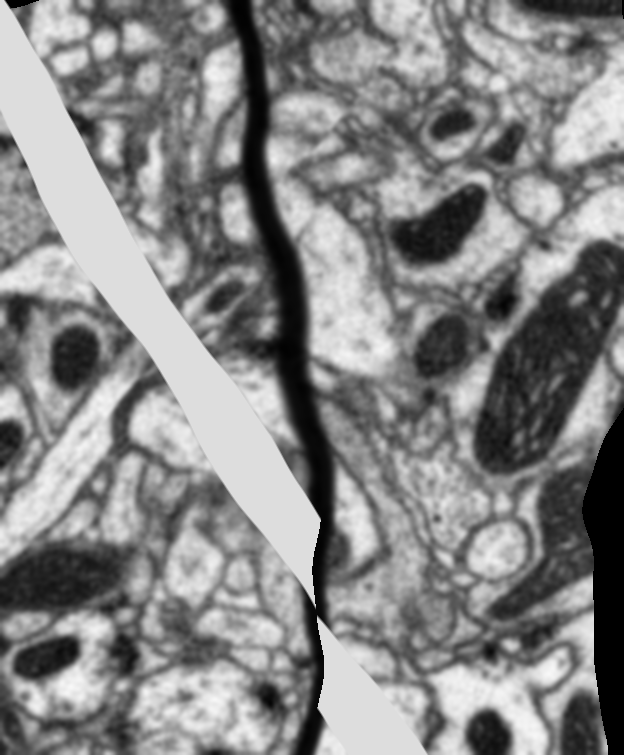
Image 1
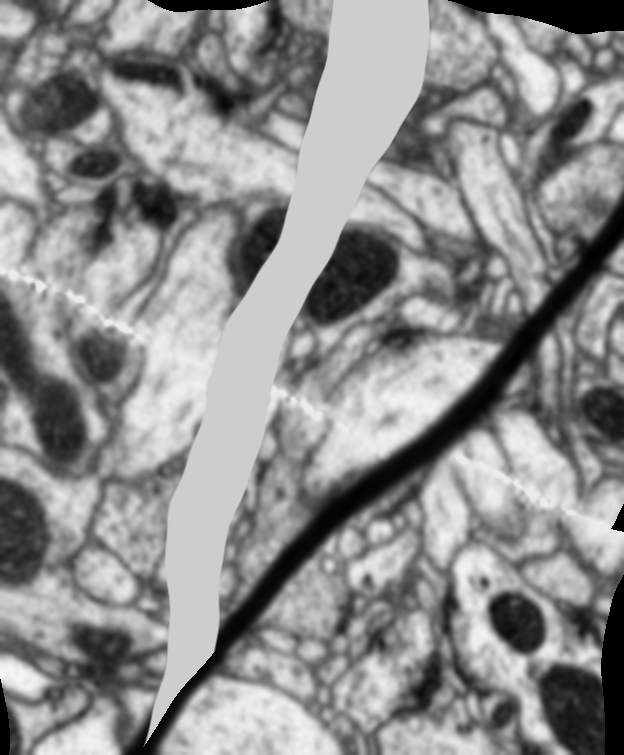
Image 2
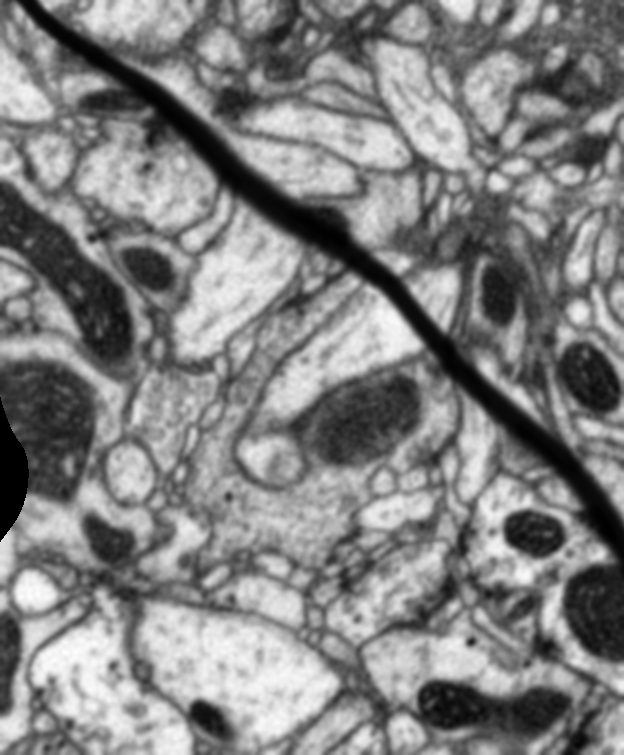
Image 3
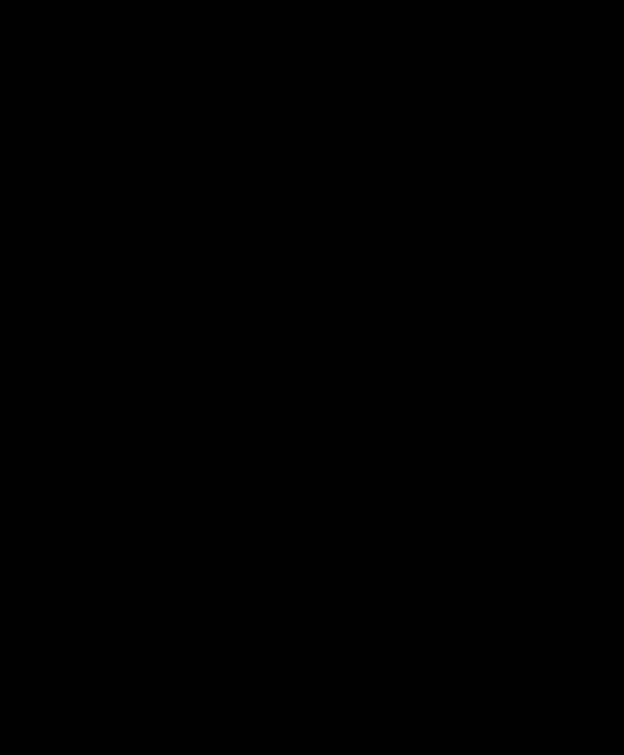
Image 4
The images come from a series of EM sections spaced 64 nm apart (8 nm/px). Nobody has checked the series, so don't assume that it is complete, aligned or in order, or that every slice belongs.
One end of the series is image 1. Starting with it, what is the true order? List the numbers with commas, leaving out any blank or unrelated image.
1, 3, 2

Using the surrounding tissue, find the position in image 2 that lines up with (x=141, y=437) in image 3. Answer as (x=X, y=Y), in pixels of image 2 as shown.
(x=106, y=540)

